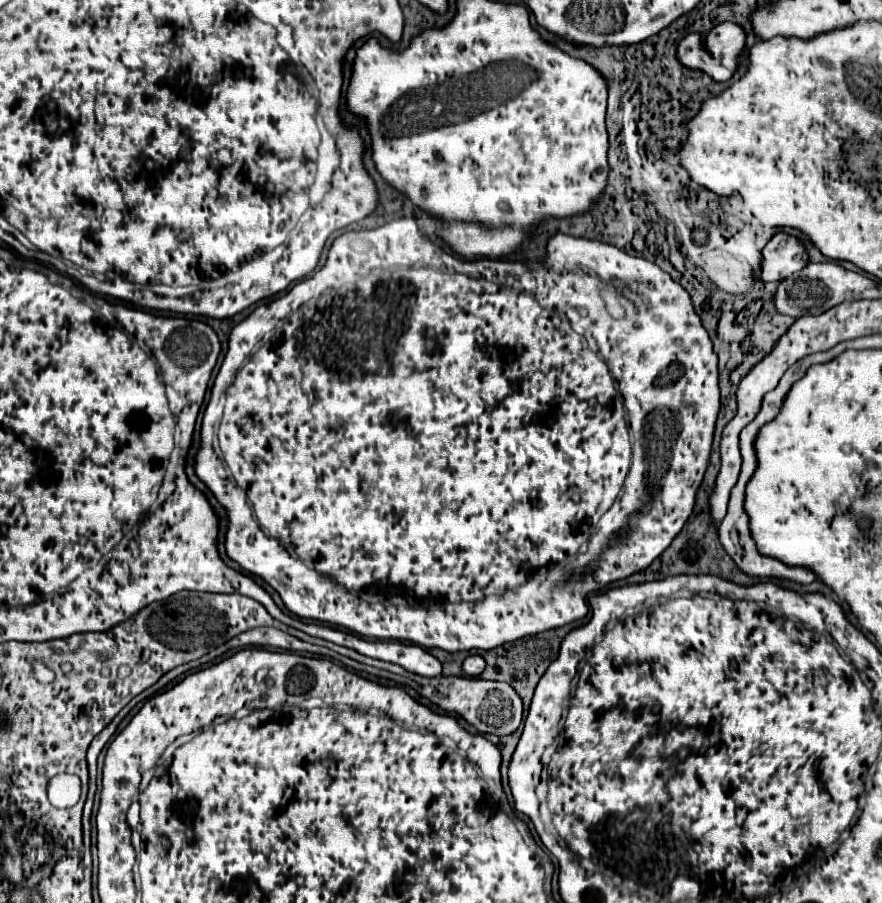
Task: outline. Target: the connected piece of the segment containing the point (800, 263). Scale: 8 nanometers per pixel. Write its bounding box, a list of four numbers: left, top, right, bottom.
[757,232,807,282]

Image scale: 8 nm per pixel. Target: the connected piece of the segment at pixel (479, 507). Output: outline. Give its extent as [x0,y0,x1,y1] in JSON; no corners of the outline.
[193,218,719,652]

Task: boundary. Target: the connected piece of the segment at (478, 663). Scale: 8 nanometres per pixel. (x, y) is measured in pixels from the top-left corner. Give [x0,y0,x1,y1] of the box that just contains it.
[461,656,485,678]

